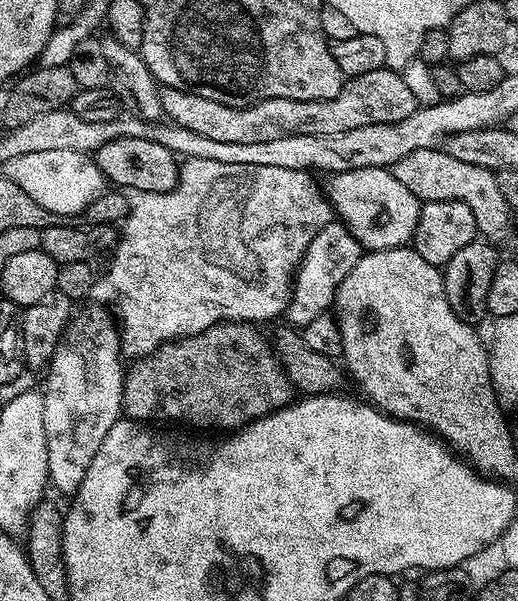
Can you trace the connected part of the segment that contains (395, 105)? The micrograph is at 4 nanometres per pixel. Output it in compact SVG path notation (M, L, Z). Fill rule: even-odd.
M386 67L346 79L339 94L330 100L271 98L250 104L248 108L236 108L174 88L162 87L159 95L162 113L172 123L195 130L205 138L215 138L215 142L275 142L275 138L295 134L343 134L347 130L359 130L359 126L403 122L403 118L419 107L400 71Z

